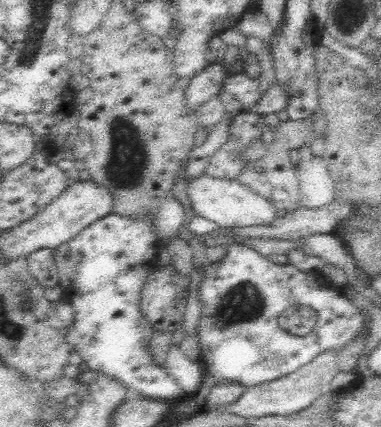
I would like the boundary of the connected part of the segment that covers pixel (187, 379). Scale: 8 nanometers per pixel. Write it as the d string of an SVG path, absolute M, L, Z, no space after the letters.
M170 347L164 363L170 374L183 389L184 393L200 391L203 383L203 364L191 360L179 347Z

